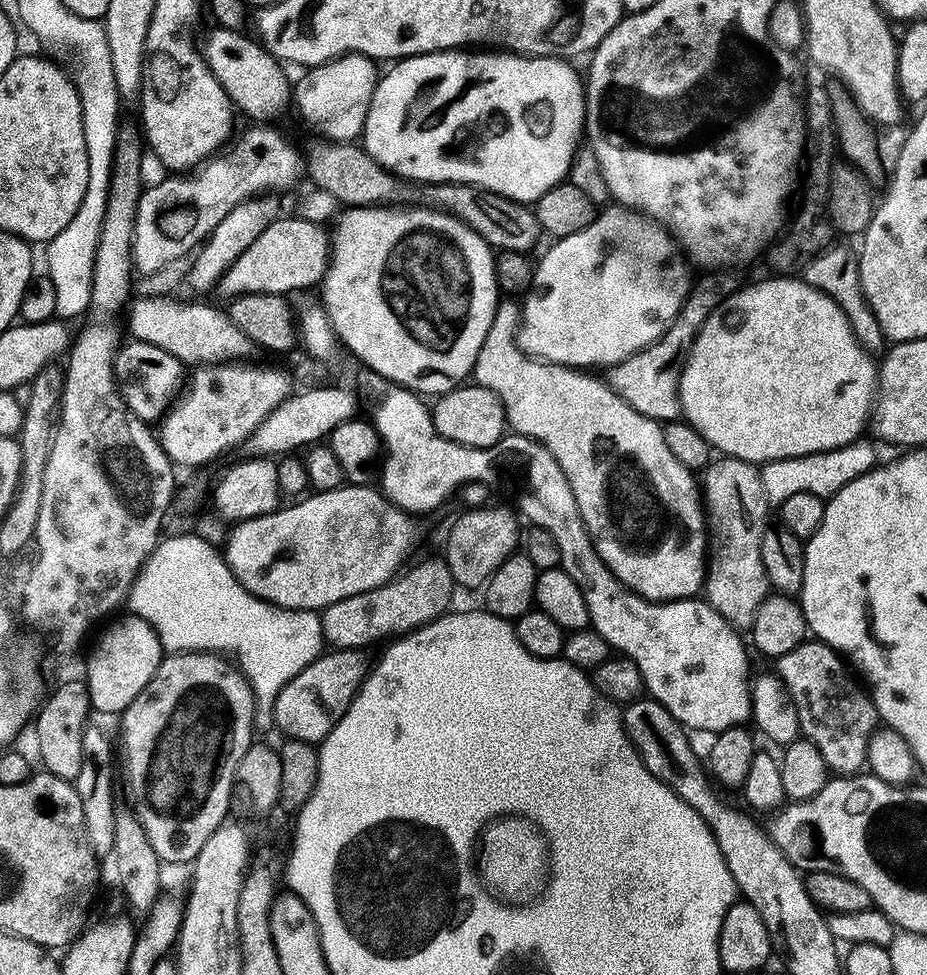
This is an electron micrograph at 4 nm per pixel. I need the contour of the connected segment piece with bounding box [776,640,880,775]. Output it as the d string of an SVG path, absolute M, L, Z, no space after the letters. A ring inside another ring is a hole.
M806 640L789 654L777 659L776 670L786 682L791 697L798 709L801 735L813 742L826 759L829 769L839 775L859 773L867 763L869 739L876 731L880 719L876 704L867 689L848 674L843 657L824 641Z

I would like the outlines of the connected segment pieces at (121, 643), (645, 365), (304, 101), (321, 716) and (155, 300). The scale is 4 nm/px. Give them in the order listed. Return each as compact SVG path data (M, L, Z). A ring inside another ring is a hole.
M125 614L121 620L116 620L96 640L92 653L88 656L88 703L106 715L115 717L124 713L146 690L146 682L154 678L161 660L166 653L160 645L156 631L141 616Z
M716 270L711 274L704 274L701 280L699 277L688 291L680 313L676 315L671 326L647 348L635 352L632 356L628 356L622 362L611 365L607 369L606 383L614 390L614 394L618 394L618 398L622 398L622 402L634 406L638 414L657 422L681 419L680 369L682 361L687 357L706 318L710 318L710 314L714 314L719 304L741 287L742 280L739 280L736 275L737 273L732 270Z
M345 54L334 60L328 60L317 68L307 69L304 77L294 84L294 104L300 107L303 120L321 137L341 142L352 142L364 131L366 114L370 110L370 102L374 98L376 81L378 79L377 61L371 60L369 56L359 54Z
M328 650L320 654L299 669L293 680L286 682L282 690L276 696L273 710L273 722L277 729L281 728L283 734L289 740L301 740L313 746L319 745L332 732L332 728L340 721L345 710L352 705L352 699L364 683L365 676L370 671L369 661L364 661L365 653L360 650Z
M144 296L135 300L129 305L126 312L128 316L128 328L130 336L134 340L144 341L154 344L162 350L174 355L178 360L188 366L203 366L206 364L227 364L229 362L240 362L254 352L254 345L238 326L229 318L227 311L223 307L216 308L210 304L202 303L202 300L194 300L192 304L174 302L166 296Z

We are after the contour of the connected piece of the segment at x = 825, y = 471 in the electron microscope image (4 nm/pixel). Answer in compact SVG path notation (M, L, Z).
M861 438L841 448L825 452L767 461L760 468L762 490L766 498L772 502L790 494L818 494L825 498L833 496L838 490L842 490L842 486L846 486L846 482L854 482L854 478L877 467L878 459L876 460L875 448L877 445L871 439L868 439L869 441L867 439Z

